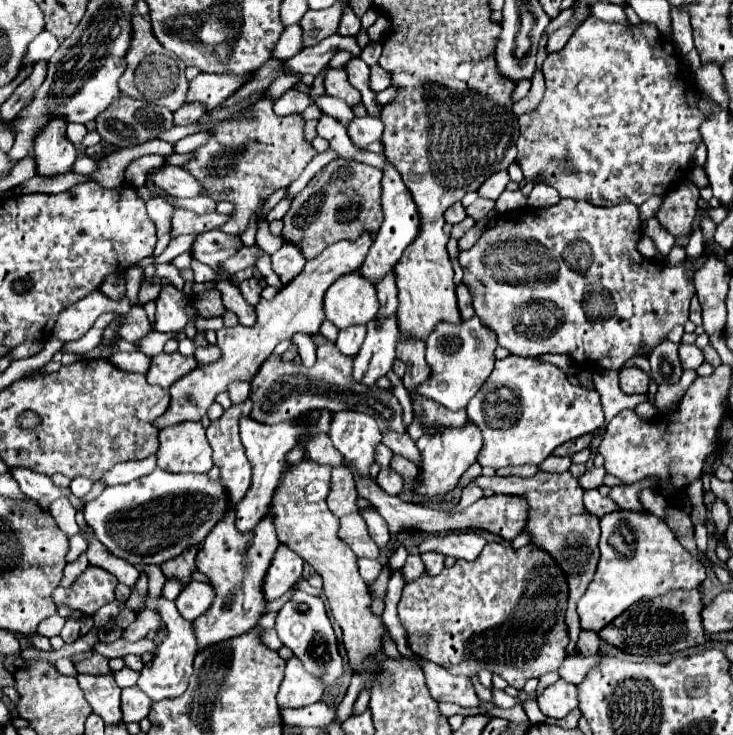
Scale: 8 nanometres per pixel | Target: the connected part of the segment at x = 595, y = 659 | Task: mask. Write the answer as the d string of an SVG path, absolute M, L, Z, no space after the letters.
M574 654L574 656L566 658L566 664L560 666L560 676L562 676L564 680L572 682L572 684L580 684L580 682L586 678L586 674L588 674L596 664L600 664L600 660L602 660L600 654L598 654L598 656L588 656L588 658L582 658L580 654Z

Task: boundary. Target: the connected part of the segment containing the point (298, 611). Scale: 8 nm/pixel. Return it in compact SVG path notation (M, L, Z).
M294 594L292 600L286 602L282 610L278 612L278 638L302 660L304 668L310 674L314 674L324 686L334 684L344 674L342 658L336 646L336 636L334 636L332 624L328 620L328 614L320 596Z

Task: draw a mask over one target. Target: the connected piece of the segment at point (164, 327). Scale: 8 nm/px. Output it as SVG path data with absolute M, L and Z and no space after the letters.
M164 286L156 300L156 330L178 332L186 326L190 316L196 316L192 308L192 296L178 292L174 286Z

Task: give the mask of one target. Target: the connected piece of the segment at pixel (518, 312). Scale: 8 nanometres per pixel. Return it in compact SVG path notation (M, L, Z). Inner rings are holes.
M560 200L554 206L548 208L522 208L510 214L500 214L496 224L490 226L488 230L482 232L482 236L478 238L478 242L470 248L470 250L462 250L460 252L460 266L464 270L464 286L472 292L472 306L476 316L482 320L482 324L486 328L490 328L496 334L496 342L498 346L504 346L506 350L510 350L512 354L520 354L520 356L542 356L542 354L566 354L570 356L576 364L588 364L588 366L596 366L596 368L614 368L620 370L622 364L644 352L652 352L654 346L658 346L660 342L666 340L668 332L674 326L682 326L688 322L688 310L690 310L690 300L696 294L696 288L692 284L692 278L686 276L686 268L684 264L678 266L670 266L670 264L652 264L652 260L644 260L640 256L640 252L636 250L636 244L640 240L640 220L636 220L636 206L622 202L610 208L598 208L588 204L586 200ZM540 244L546 248L546 252L550 254L550 258L554 260L540 260Z

